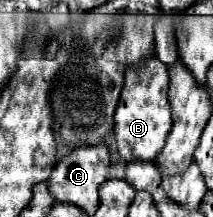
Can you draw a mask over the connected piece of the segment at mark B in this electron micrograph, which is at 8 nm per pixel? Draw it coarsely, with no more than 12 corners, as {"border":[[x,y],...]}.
{"border":[[126,69],[114,115],[124,161],[154,161],[172,129],[168,69]]}

